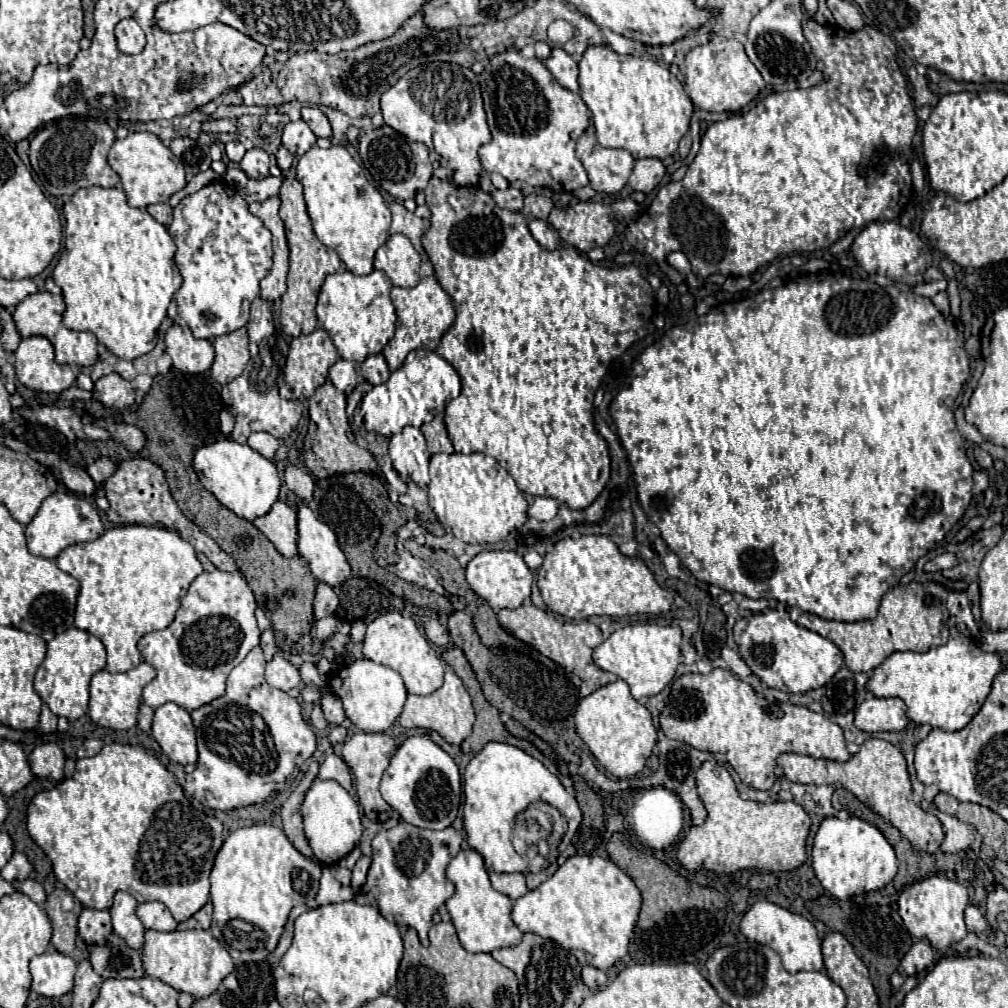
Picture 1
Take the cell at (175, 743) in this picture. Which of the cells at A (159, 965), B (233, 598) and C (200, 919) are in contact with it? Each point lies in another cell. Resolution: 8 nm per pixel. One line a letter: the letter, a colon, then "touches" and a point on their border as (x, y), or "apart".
A: apart
B: touches (175, 704)
C: apart

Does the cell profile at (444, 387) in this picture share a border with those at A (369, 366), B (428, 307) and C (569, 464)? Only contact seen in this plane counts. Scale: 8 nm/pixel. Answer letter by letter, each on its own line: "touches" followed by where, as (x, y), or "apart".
A: touches (385, 381)
B: touches (411, 351)
C: touches (457, 374)

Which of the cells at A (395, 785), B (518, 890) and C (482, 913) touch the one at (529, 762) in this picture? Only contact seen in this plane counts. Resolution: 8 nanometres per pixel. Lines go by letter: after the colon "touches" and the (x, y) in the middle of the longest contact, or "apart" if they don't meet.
A: touches (462, 790)
B: touches (507, 872)
C: touches (481, 856)

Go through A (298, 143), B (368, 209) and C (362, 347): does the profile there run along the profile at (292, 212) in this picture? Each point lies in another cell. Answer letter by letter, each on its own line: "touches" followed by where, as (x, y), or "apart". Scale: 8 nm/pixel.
A: apart
B: touches (311, 222)
C: touches (318, 294)

